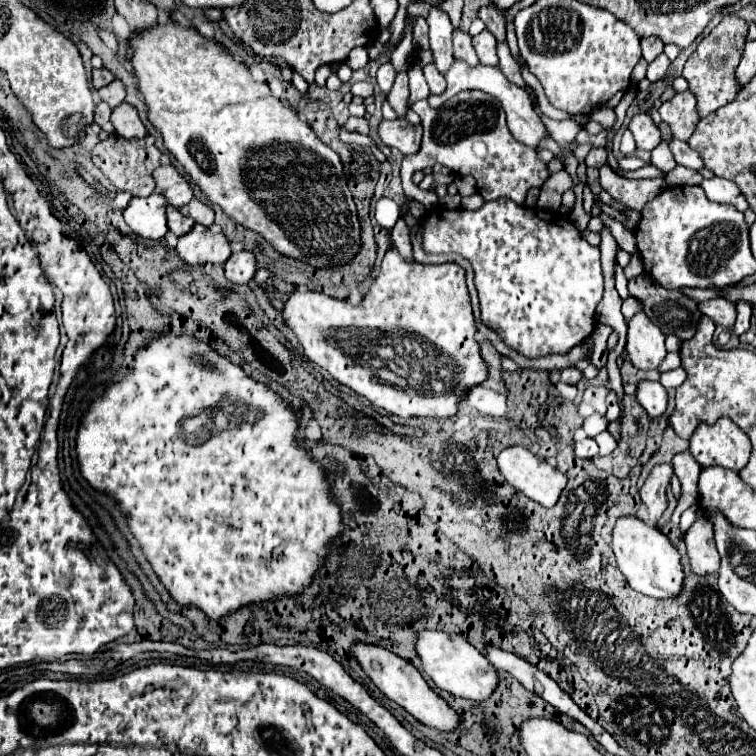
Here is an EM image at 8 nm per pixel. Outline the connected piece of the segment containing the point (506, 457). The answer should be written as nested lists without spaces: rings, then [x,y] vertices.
[[[509,446],[497,456],[505,480],[545,508],[557,504],[567,478],[523,446]]]

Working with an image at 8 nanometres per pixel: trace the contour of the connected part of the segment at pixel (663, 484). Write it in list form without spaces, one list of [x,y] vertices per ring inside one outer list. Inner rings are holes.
[[[657,464],[649,472],[643,488],[639,490],[643,504],[647,504],[647,508],[649,508],[649,516],[651,516],[653,524],[661,518],[663,510],[667,508],[665,490],[671,482],[671,476],[673,476],[673,466],[671,464]]]

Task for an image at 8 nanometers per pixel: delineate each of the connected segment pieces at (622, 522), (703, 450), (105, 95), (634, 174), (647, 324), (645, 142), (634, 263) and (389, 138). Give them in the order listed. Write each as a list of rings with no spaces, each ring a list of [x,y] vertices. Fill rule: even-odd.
[[[621,516],[617,518],[611,536],[617,566],[633,590],[651,598],[671,598],[681,592],[683,570],[679,564],[679,552],[657,526],[649,526],[635,516]]]
[[[729,418],[715,424],[701,422],[689,440],[689,452],[701,466],[723,466],[739,472],[751,454],[751,442],[745,432]]]
[[[113,80],[111,84],[99,88],[99,96],[101,100],[105,100],[111,108],[119,106],[125,100],[125,86],[119,80]]]
[[[646,165],[636,171],[618,170],[617,174],[627,179],[642,179],[663,177],[663,172],[654,165]]]
[[[643,312],[635,314],[629,322],[625,352],[633,366],[639,370],[653,370],[665,358],[665,334]]]
[[[647,114],[633,116],[631,122],[629,122],[629,130],[633,132],[637,148],[641,148],[641,150],[651,152],[661,142],[661,132],[659,132],[659,128],[653,124],[653,120]]]
[[[633,252],[629,264],[625,266],[625,276],[627,276],[627,280],[639,276],[643,270],[645,270],[645,268],[643,268],[643,264],[641,264],[641,256],[637,256],[637,252]]]
[[[383,120],[379,124],[379,138],[385,146],[397,148],[403,154],[413,154],[421,146],[421,126],[413,126],[407,120]]]

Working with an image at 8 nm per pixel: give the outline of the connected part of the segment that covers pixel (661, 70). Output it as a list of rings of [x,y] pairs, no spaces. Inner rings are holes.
[[[659,54],[659,56],[649,64],[649,68],[647,68],[647,78],[649,78],[651,82],[661,80],[661,78],[665,76],[669,64],[671,64],[671,60],[669,60],[665,54]]]

